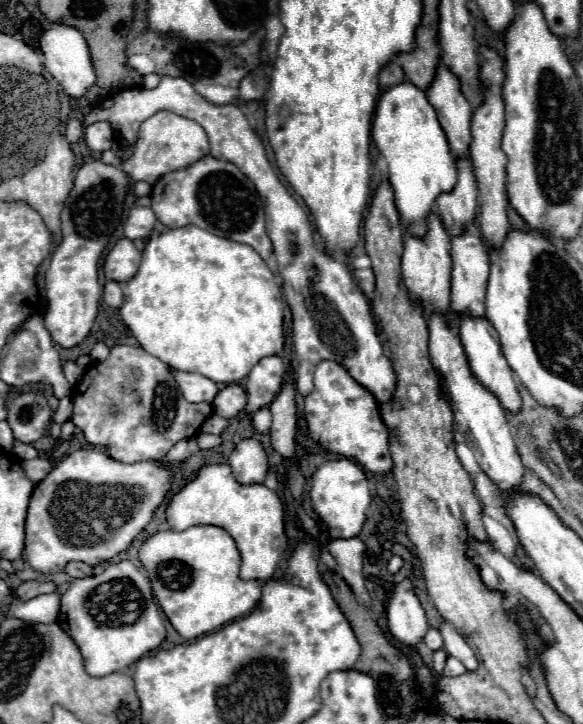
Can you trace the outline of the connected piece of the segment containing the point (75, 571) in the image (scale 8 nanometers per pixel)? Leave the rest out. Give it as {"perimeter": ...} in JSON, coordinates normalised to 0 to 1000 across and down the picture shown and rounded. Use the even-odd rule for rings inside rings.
{"perimeter":[[[123,776],[110,785],[110,790],[117,790],[123,798],[148,798],[148,796],[161,793],[161,785],[144,779],[144,776]]]}

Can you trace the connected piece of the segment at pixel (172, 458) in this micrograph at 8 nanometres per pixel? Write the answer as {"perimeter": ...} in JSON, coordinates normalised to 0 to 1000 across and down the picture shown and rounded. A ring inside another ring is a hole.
{"perimeter":[[[322,605],[322,608],[309,608],[305,613],[298,613],[288,624],[285,624],[285,630],[278,633],[278,635],[271,635],[271,641],[292,641],[292,638],[312,638],[312,635],[319,635],[322,630],[329,630],[329,627],[336,627],[343,622],[343,616],[340,616],[340,610],[336,610],[336,605]]]}

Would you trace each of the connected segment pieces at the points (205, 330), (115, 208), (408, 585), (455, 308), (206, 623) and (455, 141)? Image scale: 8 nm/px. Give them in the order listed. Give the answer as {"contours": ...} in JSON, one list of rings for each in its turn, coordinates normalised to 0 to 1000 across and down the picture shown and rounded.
{"contours":[[[[326,309],[271,323],[250,334],[233,381],[213,392],[206,436],[237,475],[254,489],[281,497],[292,508],[343,514],[374,530],[395,530],[422,522],[446,494],[484,486],[484,428],[487,414],[480,395],[436,343],[367,326]]],[[[161,221],[134,235],[127,257],[110,279],[103,298],[106,334],[93,345],[86,370],[79,373],[82,425],[75,434],[75,450],[89,461],[89,470],[106,481],[137,475],[161,448],[175,409],[175,395],[168,390],[168,359],[189,334],[185,323],[196,323],[196,318],[206,312],[220,257],[223,246],[206,229]]],[[[700,798],[676,809],[676,820],[666,831],[662,848],[672,878],[693,892],[714,895],[738,867],[731,859],[727,840],[720,837],[707,804]]],[[[796,320],[792,326],[775,329],[775,431],[786,436],[799,439],[827,439],[830,436],[830,403],[837,395],[837,381],[840,381],[840,359],[837,359],[837,345],[827,334],[823,326],[810,326],[806,320]]],[[[326,727],[316,735],[271,735],[244,751],[240,776],[254,787],[271,834],[316,884],[333,884],[422,851],[449,820],[443,801],[415,801],[408,796],[412,762],[398,740],[374,727]]],[[[755,88],[748,99],[748,110],[731,130],[734,130],[734,141],[744,146],[751,166],[765,182],[779,221],[803,218],[803,204],[810,196],[810,185],[806,185],[810,146],[789,130],[782,105],[775,105],[775,99],[762,94],[762,88]]]]}

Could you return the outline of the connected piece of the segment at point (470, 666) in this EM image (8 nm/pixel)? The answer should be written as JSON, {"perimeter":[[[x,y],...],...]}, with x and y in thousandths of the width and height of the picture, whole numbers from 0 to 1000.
{"perimeter":[[[765,856],[751,865],[751,870],[755,870],[758,881],[762,881],[762,898],[768,901],[768,906],[786,909],[799,920],[799,925],[816,925],[820,912],[816,912],[810,895],[799,890],[796,878]]]}

